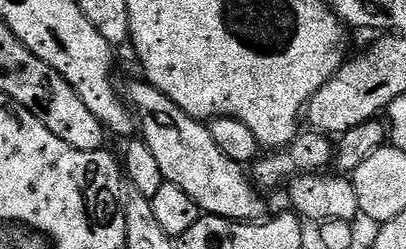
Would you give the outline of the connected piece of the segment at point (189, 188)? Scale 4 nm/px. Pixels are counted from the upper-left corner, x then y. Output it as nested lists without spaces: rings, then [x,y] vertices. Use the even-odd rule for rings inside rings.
[[[138,78],[123,88],[123,96],[127,101],[128,107],[135,113],[136,123],[139,125],[140,139],[144,140],[145,145],[155,154],[159,162],[159,170],[163,170],[163,178],[166,184],[179,186],[183,194],[187,194],[201,207],[202,213],[211,216],[222,216],[228,220],[248,220],[257,222],[266,215],[265,200],[260,191],[255,187],[252,179],[247,175],[246,169],[240,164],[231,162],[219,146],[215,146],[215,138],[211,138],[208,127],[202,121],[191,118],[171,98],[167,98],[155,87],[154,84]]]

